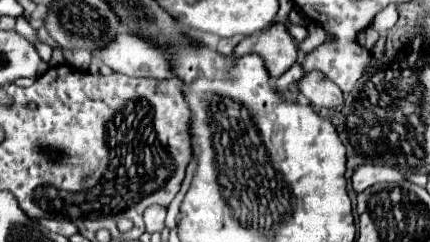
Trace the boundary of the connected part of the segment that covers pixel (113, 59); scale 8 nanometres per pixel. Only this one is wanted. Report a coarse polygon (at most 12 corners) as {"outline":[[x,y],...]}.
{"outline":[[127,31],[93,57],[129,77],[173,77],[165,53]]}

